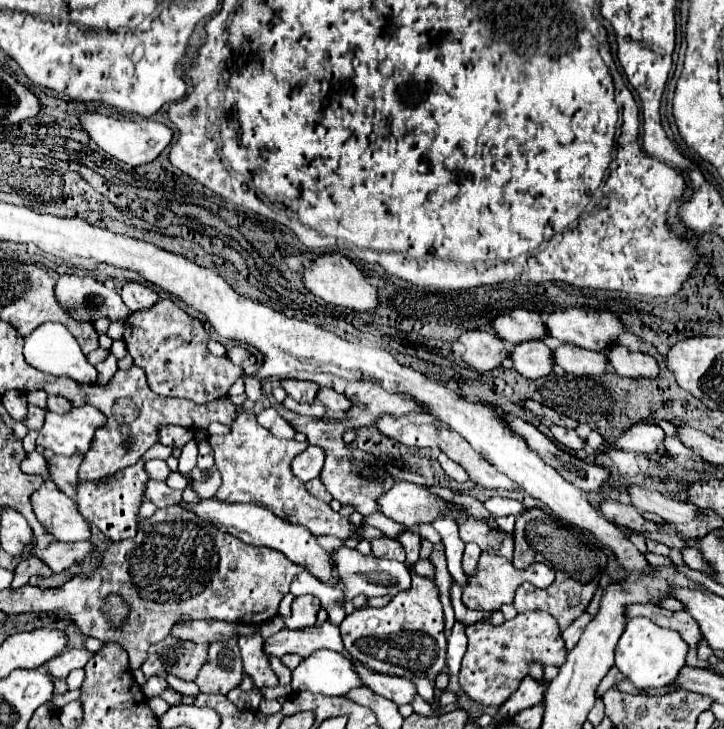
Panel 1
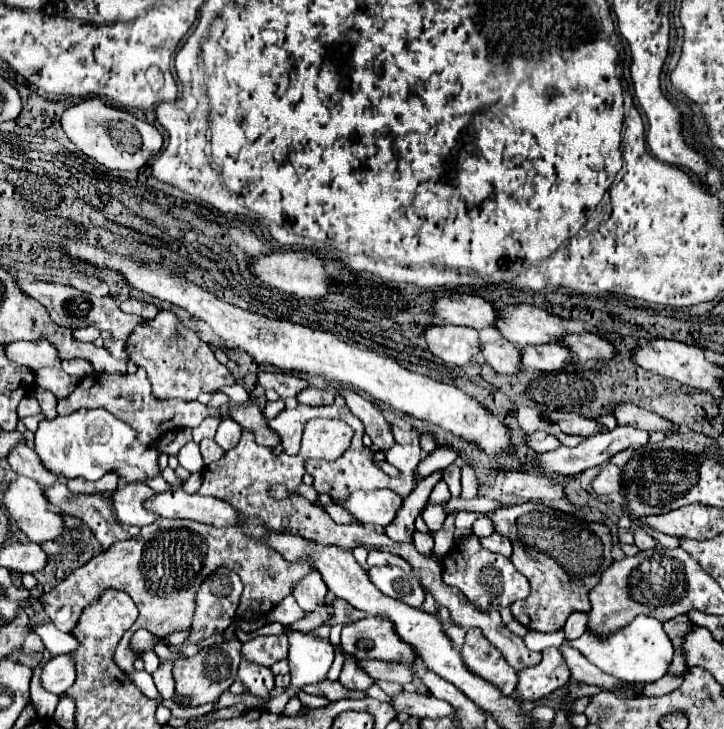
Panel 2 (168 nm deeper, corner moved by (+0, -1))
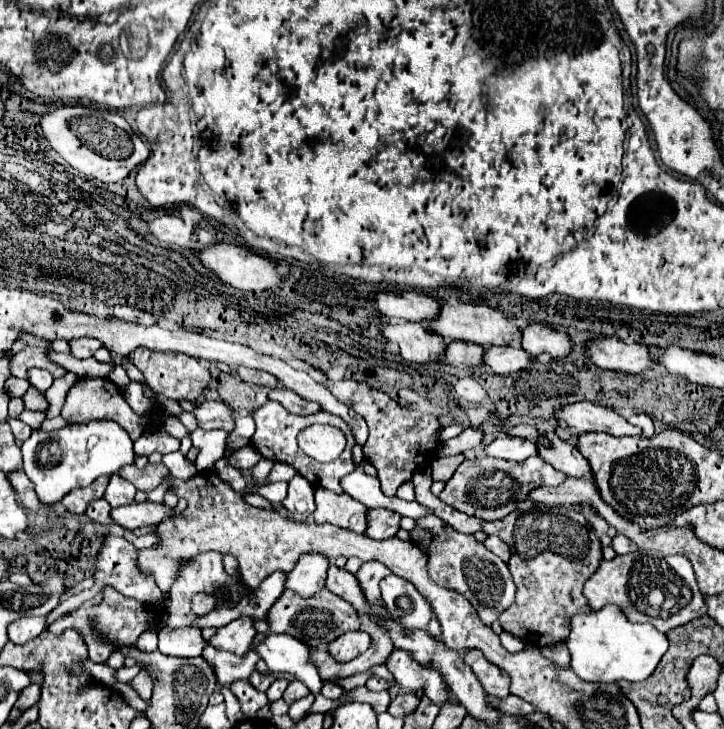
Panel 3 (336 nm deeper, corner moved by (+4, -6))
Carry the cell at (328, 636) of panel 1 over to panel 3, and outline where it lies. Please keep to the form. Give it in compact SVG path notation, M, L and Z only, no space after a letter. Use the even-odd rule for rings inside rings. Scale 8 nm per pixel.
M206 647L202 651L202 657L208 663L214 663L216 675L218 675L218 685L232 683L234 679L248 679L260 661L260 655L254 649L250 649L246 655L240 657L230 651L218 651L214 647Z

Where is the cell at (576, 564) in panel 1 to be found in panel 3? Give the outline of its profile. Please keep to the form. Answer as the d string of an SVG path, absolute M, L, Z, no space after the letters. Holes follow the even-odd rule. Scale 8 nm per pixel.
M422 467L412 477L416 487L416 501L420 505L430 507L434 515L438 515L444 523L460 533L472 535L476 531L484 531L488 535L498 535L510 547L512 557L508 561L508 569L518 587L518 593L516 601L500 615L502 629L534 647L548 647L564 641L570 633L570 619L580 613L590 613L590 607L582 595L582 585L588 577L592 577L602 561L602 545L590 521L582 513L570 511L566 507L512 511L504 519L496 521L474 519L432 495L430 473L430 467Z

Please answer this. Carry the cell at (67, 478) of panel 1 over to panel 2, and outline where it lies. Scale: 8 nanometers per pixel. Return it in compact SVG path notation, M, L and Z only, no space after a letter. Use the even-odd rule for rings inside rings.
M22 440L8 452L6 460L8 460L10 468L12 468L16 474L26 476L26 478L32 478L32 480L40 482L40 486L52 486L54 482L60 480L58 476L54 476L52 472L48 472L48 470L40 464L40 460L38 460L38 456L34 454L34 450L28 448Z

